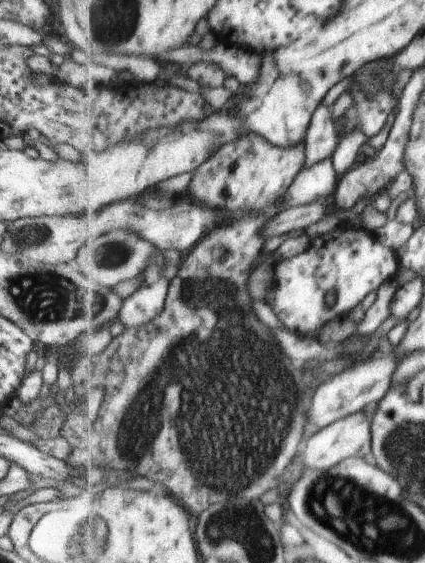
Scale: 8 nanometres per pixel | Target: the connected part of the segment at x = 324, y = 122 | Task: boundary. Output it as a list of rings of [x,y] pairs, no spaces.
[[[320,105],[312,119],[311,127],[305,141],[306,167],[318,165],[336,153],[341,141],[337,125],[334,123],[331,107]]]

